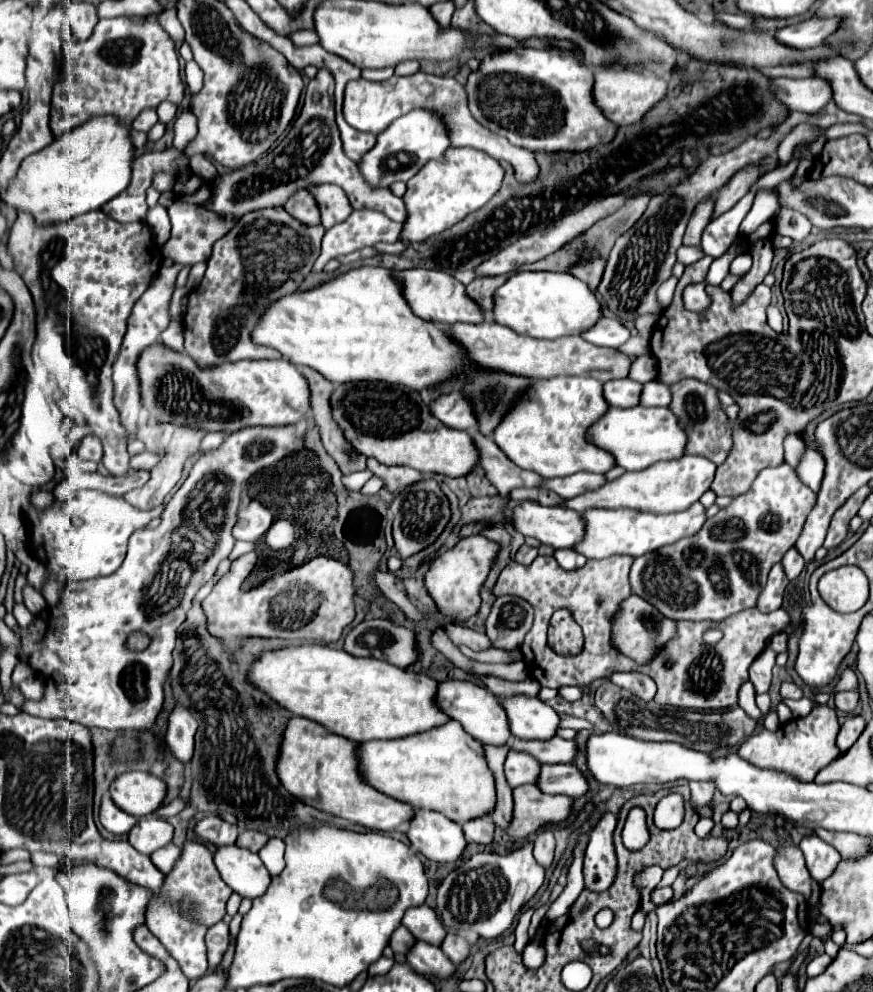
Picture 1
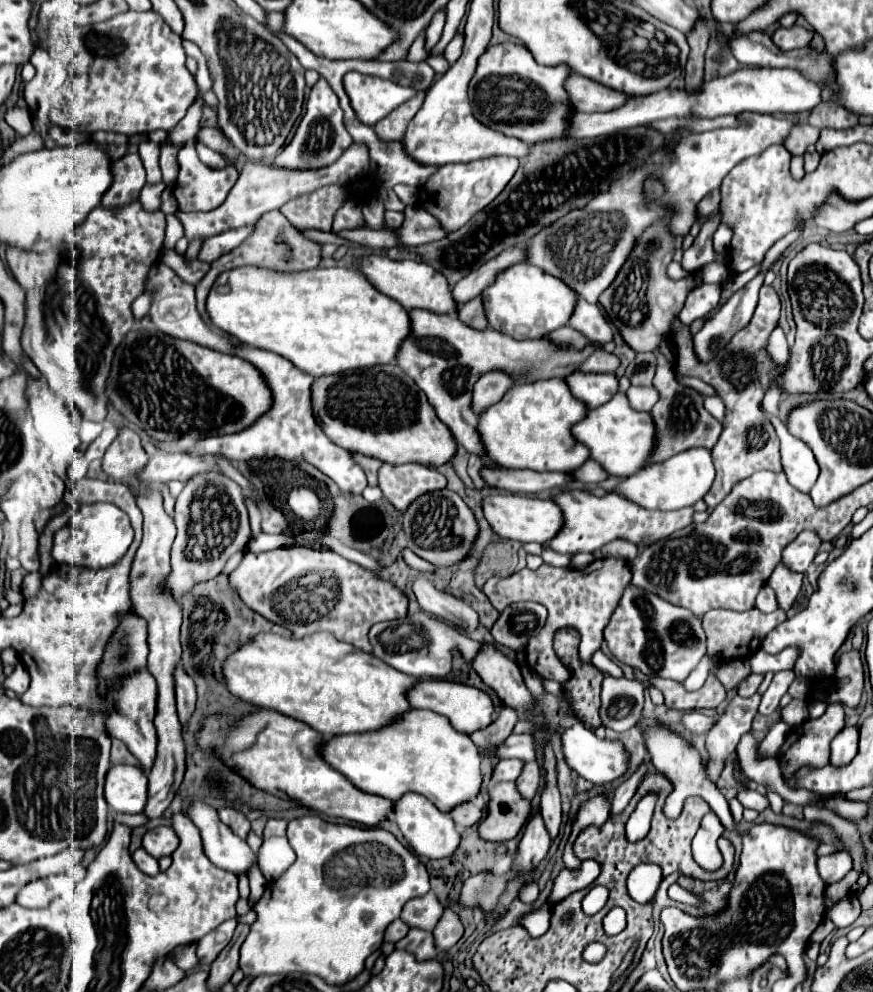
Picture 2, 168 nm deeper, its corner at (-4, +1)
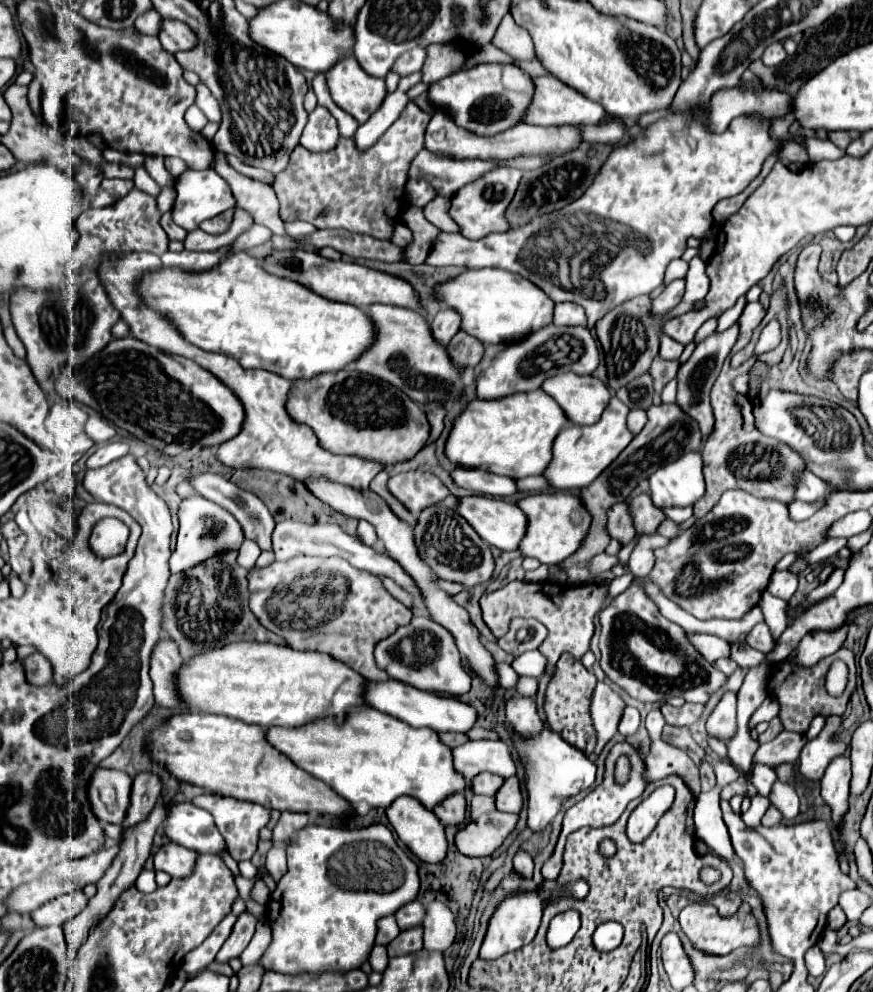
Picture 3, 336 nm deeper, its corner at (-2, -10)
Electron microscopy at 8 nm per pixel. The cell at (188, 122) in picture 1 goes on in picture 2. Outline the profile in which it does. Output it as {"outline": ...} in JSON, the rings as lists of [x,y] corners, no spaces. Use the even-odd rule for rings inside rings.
{"outline":[[[191,139],[183,145],[183,149],[179,151],[179,177],[177,177],[177,183],[175,183],[175,197],[177,197],[177,203],[179,203],[179,209],[181,211],[211,211],[215,207],[219,207],[227,193],[231,191],[231,187],[235,185],[239,173],[235,171],[235,167],[231,167],[231,175],[227,175],[225,169],[209,169],[205,167],[199,157],[197,157],[197,151],[195,151],[195,145],[197,145],[197,139]]]}

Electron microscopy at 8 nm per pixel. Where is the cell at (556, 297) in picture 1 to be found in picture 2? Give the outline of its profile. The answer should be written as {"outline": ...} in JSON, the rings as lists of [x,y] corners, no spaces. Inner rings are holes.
{"outline":[[[517,263],[499,273],[495,283],[483,291],[483,305],[489,327],[511,335],[513,339],[537,339],[569,323],[573,305],[577,305],[577,293],[543,269],[529,263]]]}

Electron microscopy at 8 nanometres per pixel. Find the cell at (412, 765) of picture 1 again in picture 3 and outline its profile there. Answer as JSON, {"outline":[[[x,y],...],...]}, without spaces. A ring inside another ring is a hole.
{"outline":[[[355,708],[343,724],[335,720],[315,720],[315,724],[305,724],[303,728],[267,728],[267,742],[283,752],[295,766],[303,768],[311,776],[329,784],[347,802],[365,800],[373,808],[387,808],[399,796],[413,796],[425,808],[433,810],[443,798],[463,792],[467,780],[453,770],[451,748],[441,744],[439,736],[431,728],[413,728],[389,714],[373,708]]]}

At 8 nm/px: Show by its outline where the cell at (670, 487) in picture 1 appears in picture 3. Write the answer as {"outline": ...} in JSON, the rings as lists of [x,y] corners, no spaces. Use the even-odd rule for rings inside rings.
{"outline":[[[701,450],[679,456],[679,460],[659,468],[651,478],[653,504],[663,506],[693,506],[705,494]]]}

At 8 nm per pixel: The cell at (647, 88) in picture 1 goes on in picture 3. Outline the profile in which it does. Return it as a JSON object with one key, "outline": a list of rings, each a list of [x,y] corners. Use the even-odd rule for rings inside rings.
{"outline":[[[551,74],[535,76],[533,78],[535,92],[531,96],[531,104],[527,106],[527,112],[523,114],[523,124],[535,124],[535,126],[565,126],[565,124],[597,124],[599,118],[605,114],[603,106],[585,98],[575,88],[563,84]]]}

